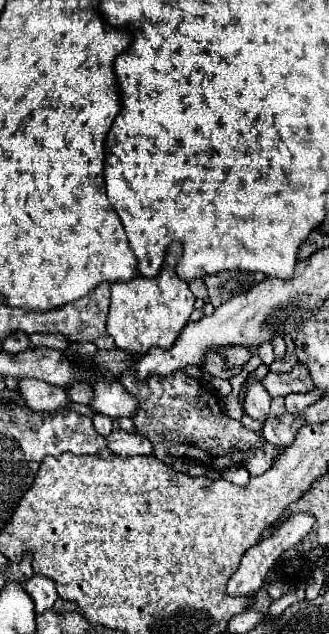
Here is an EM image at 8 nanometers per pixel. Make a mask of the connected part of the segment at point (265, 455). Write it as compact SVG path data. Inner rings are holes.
M132 372L120 376L120 384L128 394L134 394L138 400L134 414L134 432L148 438L154 446L152 456L162 460L162 448L166 450L164 462L172 466L174 458L190 458L208 468L228 468L242 464L250 476L264 474L282 448L268 444L262 432L246 430L242 422L232 420L224 414L218 396L208 392L196 378L190 378L184 372L174 372L164 380L164 376L152 376L152 380L136 380Z

